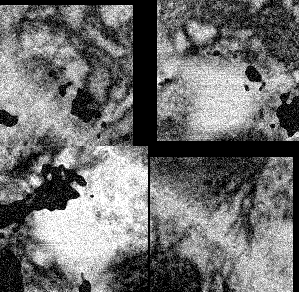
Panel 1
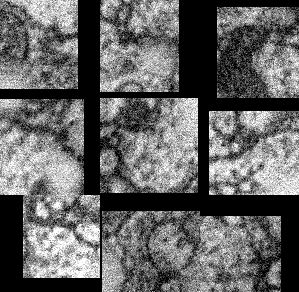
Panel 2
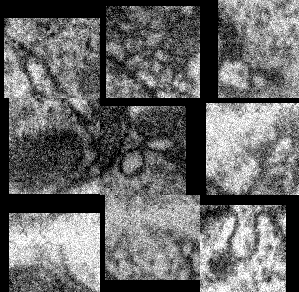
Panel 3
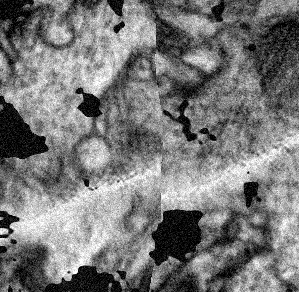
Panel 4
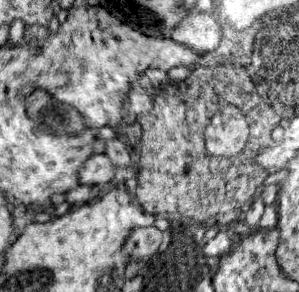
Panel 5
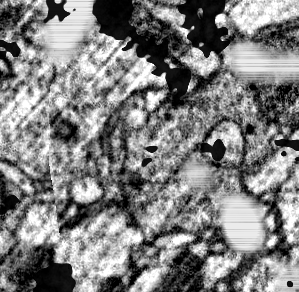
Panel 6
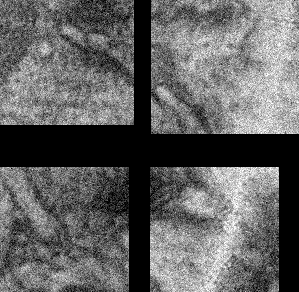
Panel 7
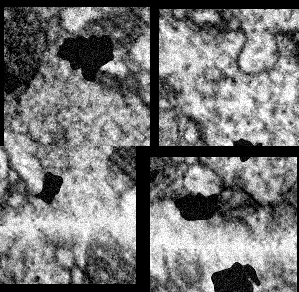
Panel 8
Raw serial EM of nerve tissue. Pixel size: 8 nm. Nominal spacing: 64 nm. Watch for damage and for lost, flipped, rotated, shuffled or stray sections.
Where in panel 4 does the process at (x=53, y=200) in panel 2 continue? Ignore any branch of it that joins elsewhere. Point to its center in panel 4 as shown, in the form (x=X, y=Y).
(x=242, y=230)

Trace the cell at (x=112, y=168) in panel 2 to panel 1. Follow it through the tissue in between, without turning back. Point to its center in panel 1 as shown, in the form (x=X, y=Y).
(x=64, y=159)

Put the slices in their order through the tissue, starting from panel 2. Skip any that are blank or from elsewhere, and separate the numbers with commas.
2, 5, 6, 4, 8, 7, 3, 1

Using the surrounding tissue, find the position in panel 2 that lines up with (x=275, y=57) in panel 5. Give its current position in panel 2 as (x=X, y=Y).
(x=9, y=42)

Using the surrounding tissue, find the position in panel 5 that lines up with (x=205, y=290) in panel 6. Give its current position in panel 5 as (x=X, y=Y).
(x=199, y=268)

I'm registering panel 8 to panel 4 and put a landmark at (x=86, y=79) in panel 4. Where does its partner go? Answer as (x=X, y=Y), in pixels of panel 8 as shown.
(x=218, y=110)

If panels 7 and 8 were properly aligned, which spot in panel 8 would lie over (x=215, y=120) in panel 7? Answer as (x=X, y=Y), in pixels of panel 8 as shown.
(x=213, y=130)

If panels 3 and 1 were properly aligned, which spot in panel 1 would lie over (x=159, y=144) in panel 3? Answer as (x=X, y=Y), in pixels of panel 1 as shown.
(x=220, y=32)

